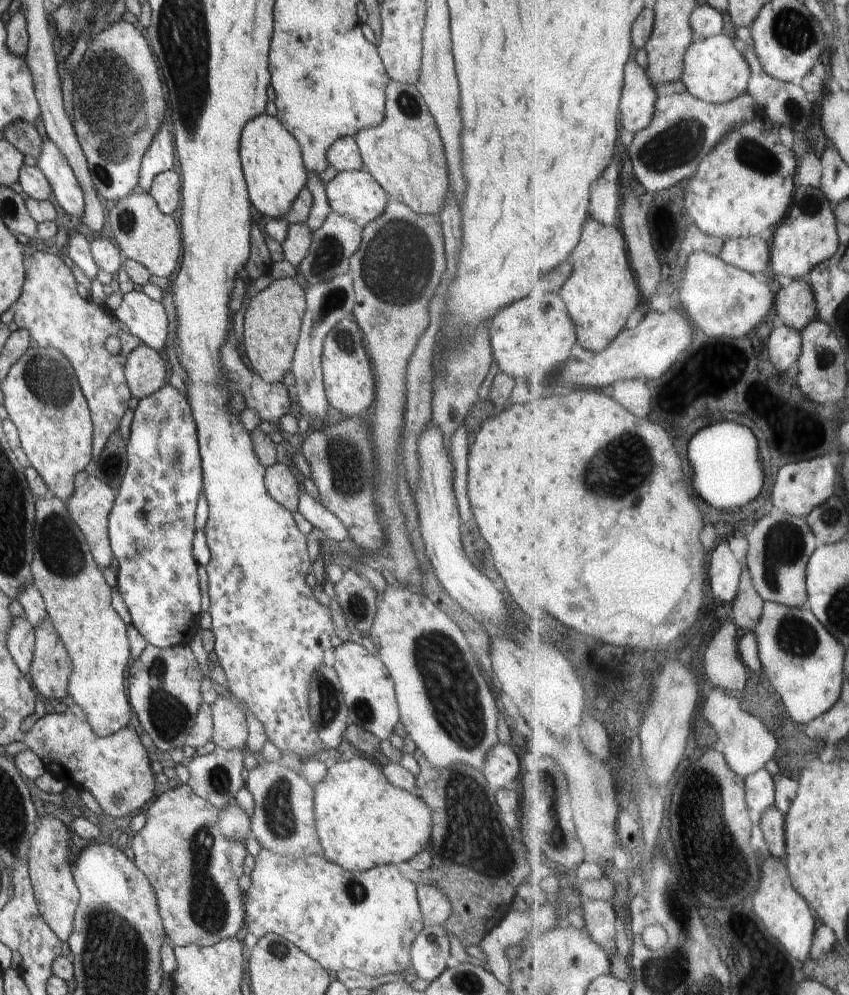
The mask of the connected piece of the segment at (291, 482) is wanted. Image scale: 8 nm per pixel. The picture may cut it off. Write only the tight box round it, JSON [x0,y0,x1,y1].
[264,462,302,513]

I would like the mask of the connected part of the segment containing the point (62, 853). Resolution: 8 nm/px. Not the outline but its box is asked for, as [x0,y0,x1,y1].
[28,815,80,942]

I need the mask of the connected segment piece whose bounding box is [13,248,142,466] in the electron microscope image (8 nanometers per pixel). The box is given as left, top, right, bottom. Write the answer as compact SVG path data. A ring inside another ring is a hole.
M40 248L30 256L30 264L25 270L22 294L14 304L13 320L20 330L28 330L28 334L30 334L29 348L55 348L60 354L64 354L64 358L68 358L68 362L72 365L72 370L76 373L82 394L91 412L93 424L91 460L93 466L102 450L104 450L108 437L119 429L120 419L129 408L128 400L133 394L126 384L124 366L126 366L128 356L132 354L132 350L136 350L136 347L142 344L142 340L130 332L122 331L111 317L110 310L106 305L96 306L90 298L83 299L76 290L76 284L77 280L74 278L63 255L48 253ZM110 336L120 339L121 350L120 354L116 354L116 356L111 354L105 346L106 340Z

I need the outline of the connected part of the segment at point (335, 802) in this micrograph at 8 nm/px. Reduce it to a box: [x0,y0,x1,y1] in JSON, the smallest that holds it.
[313,757,432,872]

